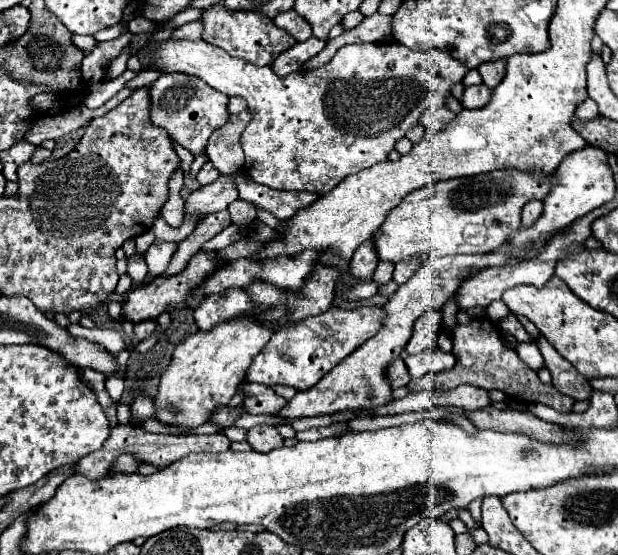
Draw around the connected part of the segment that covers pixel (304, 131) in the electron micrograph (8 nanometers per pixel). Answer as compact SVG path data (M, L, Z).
M165 40L151 44L155 48L153 68L163 72L185 72L201 78L211 88L241 96L251 112L251 122L241 134L245 152L245 172L259 184L275 190L307 190L327 194L345 176L387 160L395 142L419 122L429 106L443 106L455 82L461 82L469 68L441 50L415 52L401 44L349 44L337 50L329 64L317 70L297 70L285 78L273 74L271 66L255 66L241 58L229 56L225 50L207 44L205 40Z

